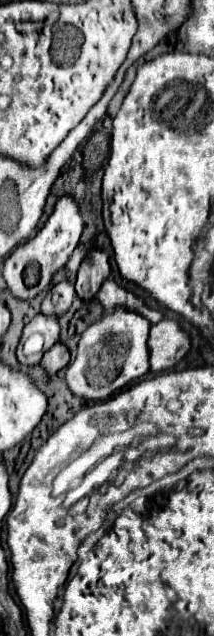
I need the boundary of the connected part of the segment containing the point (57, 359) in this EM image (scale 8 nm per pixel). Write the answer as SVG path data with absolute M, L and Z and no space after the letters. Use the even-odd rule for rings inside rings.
M55 343L41 359L41 367L45 369L47 375L55 375L61 369L65 369L67 365L69 365L69 351L63 343Z

